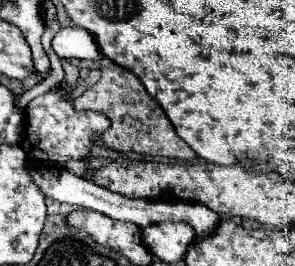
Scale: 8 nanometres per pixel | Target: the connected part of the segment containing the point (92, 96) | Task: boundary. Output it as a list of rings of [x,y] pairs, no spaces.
[[[101,59],[101,79],[93,87],[89,87],[81,97],[75,99],[75,111],[99,111],[111,119],[107,131],[99,135],[103,147],[111,151],[137,151],[147,155],[163,155],[169,159],[195,159],[197,155],[191,147],[177,137],[171,121],[167,119],[161,105],[145,91],[143,83],[127,69],[115,65],[109,59]]]

